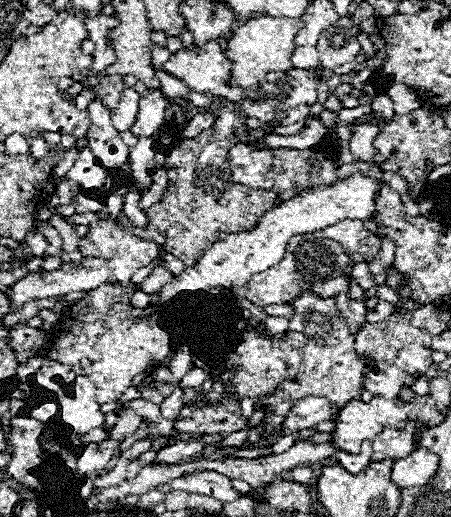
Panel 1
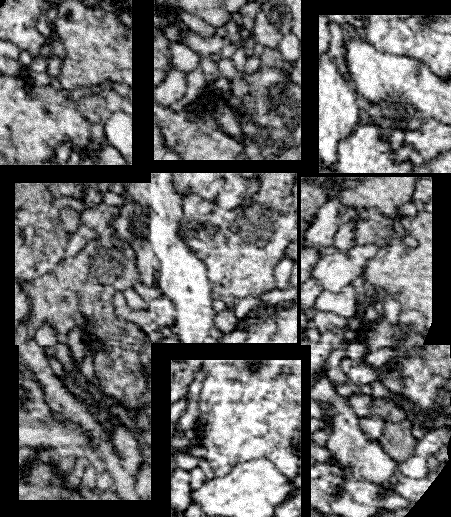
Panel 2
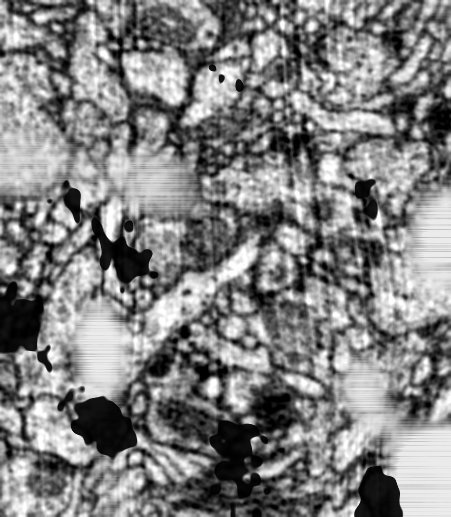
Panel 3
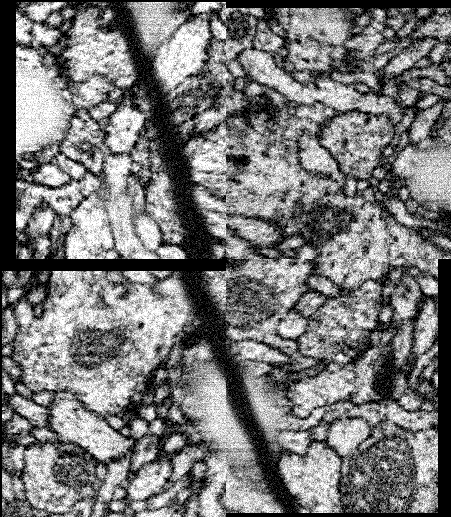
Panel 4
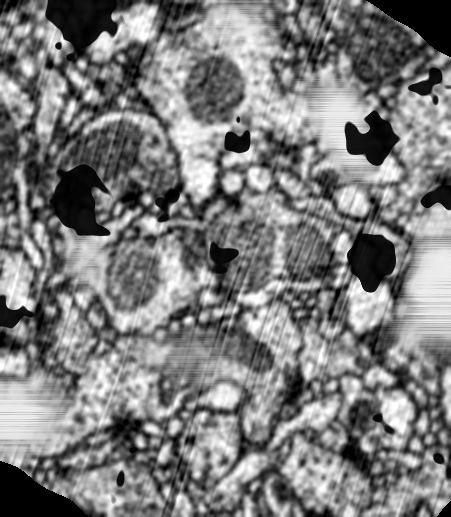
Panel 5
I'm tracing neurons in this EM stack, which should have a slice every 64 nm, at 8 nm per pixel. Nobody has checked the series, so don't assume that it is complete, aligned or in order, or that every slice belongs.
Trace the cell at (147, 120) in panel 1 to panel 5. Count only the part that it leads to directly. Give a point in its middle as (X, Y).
(351, 200)

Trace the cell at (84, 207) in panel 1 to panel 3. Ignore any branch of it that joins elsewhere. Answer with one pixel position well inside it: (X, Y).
(51, 234)

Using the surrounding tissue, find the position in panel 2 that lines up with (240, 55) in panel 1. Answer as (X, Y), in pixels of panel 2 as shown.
(340, 123)

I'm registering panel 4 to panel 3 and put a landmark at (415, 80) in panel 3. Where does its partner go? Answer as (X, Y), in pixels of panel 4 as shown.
(377, 48)

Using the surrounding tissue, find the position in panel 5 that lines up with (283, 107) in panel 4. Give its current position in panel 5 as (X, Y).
(280, 407)

